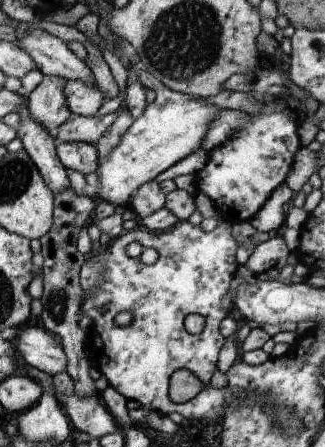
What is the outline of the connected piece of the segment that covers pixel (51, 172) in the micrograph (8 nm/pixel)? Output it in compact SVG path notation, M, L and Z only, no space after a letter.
M27 98L21 116L21 129L18 136L23 142L25 150L37 165L45 184L53 194L71 188L68 169L63 166L56 153L56 140L48 130L41 126L28 114Z

